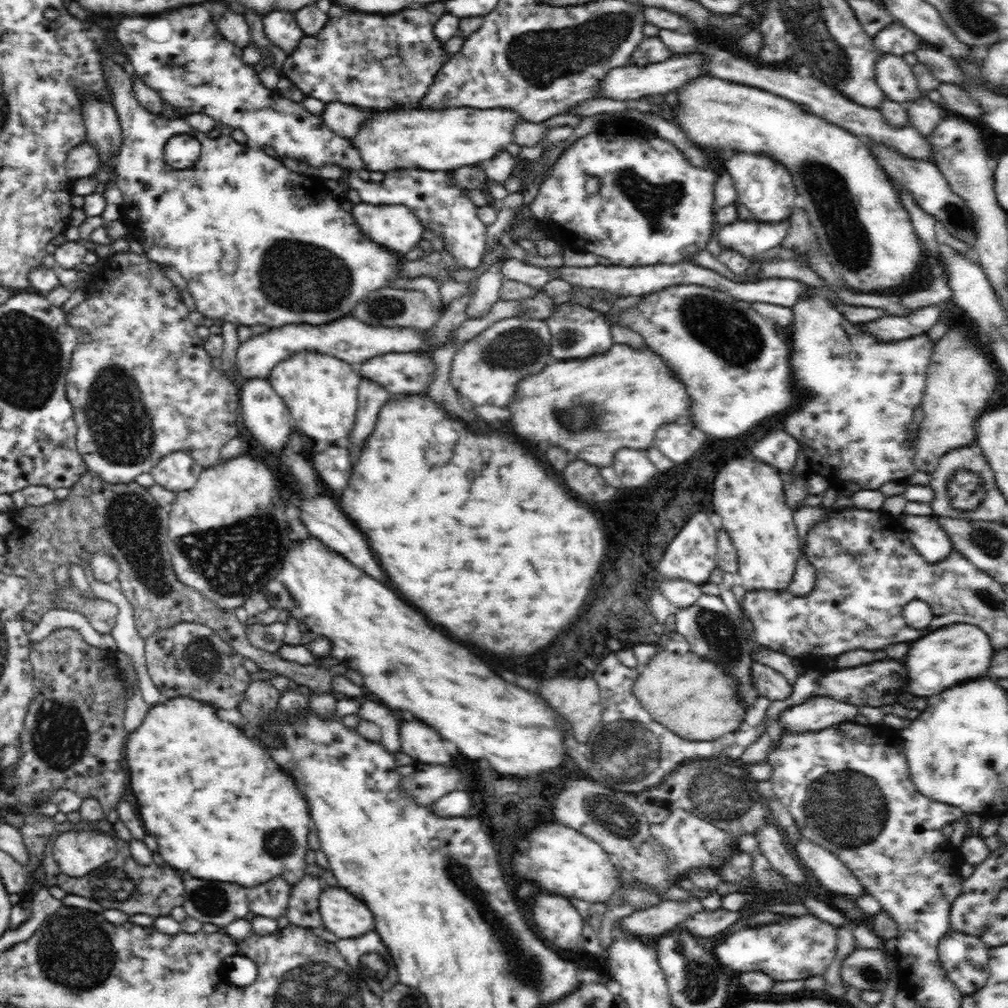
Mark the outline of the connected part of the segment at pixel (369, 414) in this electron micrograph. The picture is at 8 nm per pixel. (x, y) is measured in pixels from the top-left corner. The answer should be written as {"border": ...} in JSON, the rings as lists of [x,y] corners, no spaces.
{"border":[[[361,378],[358,390],[360,390],[358,392],[360,396],[358,396],[356,422],[350,431],[348,440],[349,444],[357,444],[357,446],[363,447],[366,438],[372,434],[378,414],[384,404],[388,402],[390,393],[383,386],[367,378]]]}

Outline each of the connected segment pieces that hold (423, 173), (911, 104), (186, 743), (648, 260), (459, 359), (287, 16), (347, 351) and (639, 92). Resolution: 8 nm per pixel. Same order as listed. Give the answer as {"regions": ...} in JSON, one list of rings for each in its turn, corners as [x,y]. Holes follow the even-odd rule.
{"regions":[[[[400,168],[400,170],[390,170],[390,172],[384,173],[385,177],[383,181],[379,183],[362,182],[358,180],[356,175],[350,178],[350,184],[348,188],[356,190],[358,192],[361,202],[370,202],[370,204],[404,204],[408,208],[411,208],[416,214],[416,217],[420,219],[420,223],[426,230],[432,230],[434,234],[443,236],[444,249],[456,259],[456,263],[461,268],[476,269],[481,266],[482,259],[486,250],[486,224],[484,224],[477,217],[478,207],[470,201],[468,197],[468,190],[458,188],[453,184],[453,180],[449,177],[450,171],[442,172],[430,172],[429,170],[420,170],[419,168]]],[[[928,96],[919,98],[917,101],[907,101],[905,106],[909,125],[926,136],[949,115],[944,106],[930,101]]],[[[192,697],[164,699],[162,703],[150,707],[142,726],[136,732],[132,732],[130,736],[127,736],[126,762],[128,762],[128,770],[130,770],[130,786],[132,786],[132,794],[136,796],[144,828],[146,828],[148,834],[152,834],[156,838],[162,858],[178,870],[188,870],[194,878],[234,882],[234,884],[250,888],[250,886],[258,886],[262,882],[268,882],[276,876],[282,876],[290,884],[296,885],[305,874],[304,860],[300,860],[300,858],[304,856],[306,834],[308,834],[306,824],[310,820],[309,814],[306,814],[308,812],[306,802],[302,800],[298,790],[294,790],[294,782],[286,782],[290,778],[286,778],[286,774],[282,774],[282,770],[274,762],[274,758],[268,752],[264,752],[264,748],[258,742],[248,738],[248,735],[242,729],[220,719],[216,710],[217,708],[210,702],[196,700]]],[[[611,130],[609,132],[596,131],[578,138],[567,149],[562,152],[559,160],[549,171],[548,178],[541,182],[539,193],[529,205],[531,218],[534,218],[537,228],[548,238],[559,243],[563,248],[572,248],[584,252],[592,252],[596,256],[604,256],[610,260],[610,265],[622,267],[644,267],[658,264],[676,265],[676,262],[691,262],[690,256],[696,252],[704,252],[706,244],[714,232],[714,184],[717,174],[710,168],[694,166],[680,149],[674,144],[660,138],[657,134],[626,134],[623,130]],[[590,178],[599,178],[599,188],[596,194],[589,194],[586,191],[586,182]]],[[[520,317],[498,320],[455,352],[449,372],[454,391],[458,390],[474,406],[506,406],[516,396],[516,384],[524,376],[536,374],[550,362],[559,361],[550,354],[551,343],[547,322],[520,320]]],[[[282,10],[270,12],[264,18],[264,32],[268,40],[287,55],[291,55],[303,43],[302,40],[306,40],[302,38],[302,30],[298,28],[294,14]]],[[[346,316],[340,322],[332,322],[332,324],[304,324],[304,322],[296,324],[288,324],[282,328],[272,328],[270,332],[262,335],[254,334],[249,340],[242,343],[237,348],[234,370],[239,378],[266,378],[271,370],[282,360],[290,358],[296,352],[304,352],[316,350],[322,354],[330,354],[340,360],[346,360],[350,364],[363,363],[369,361],[370,358],[388,353],[415,352],[418,346],[424,344],[424,334],[422,332],[414,332],[416,328],[408,328],[408,326],[368,326],[360,320],[354,320],[352,316]]],[[[690,54],[690,56],[670,58],[666,62],[656,62],[644,67],[627,64],[621,68],[614,68],[606,74],[604,81],[601,82],[600,92],[598,92],[597,98],[614,98],[614,100],[634,102],[639,98],[652,96],[653,94],[672,96],[682,84],[686,84],[688,80],[694,80],[694,78],[702,76],[702,68],[704,68],[702,64],[704,62],[706,60],[702,56]]]]}

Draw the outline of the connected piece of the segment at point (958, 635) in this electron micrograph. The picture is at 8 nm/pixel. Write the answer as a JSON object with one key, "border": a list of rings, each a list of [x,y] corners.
{"border":[[[954,623],[942,626],[934,632],[930,632],[928,636],[910,644],[912,644],[912,648],[909,648],[908,656],[902,659],[902,663],[907,670],[907,690],[915,697],[924,696],[927,698],[940,694],[947,688],[966,682],[968,676],[972,679],[987,676],[992,656],[997,652],[993,649],[993,643],[990,642],[989,635],[973,623]]]}

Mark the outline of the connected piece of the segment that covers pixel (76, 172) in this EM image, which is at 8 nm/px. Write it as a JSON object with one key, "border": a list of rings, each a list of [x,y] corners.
{"border":[[[83,139],[78,146],[72,146],[66,156],[66,170],[69,180],[74,182],[94,175],[101,168],[97,147],[89,139]]]}

